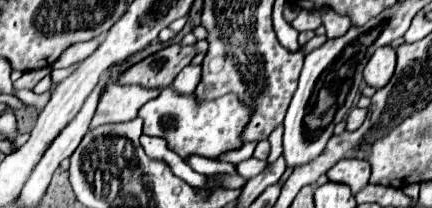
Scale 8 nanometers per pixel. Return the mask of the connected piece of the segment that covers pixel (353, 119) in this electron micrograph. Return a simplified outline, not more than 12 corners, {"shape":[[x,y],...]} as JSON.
{"shape":[[367,108],[351,110],[346,119],[346,130],[358,129],[367,117]]}

